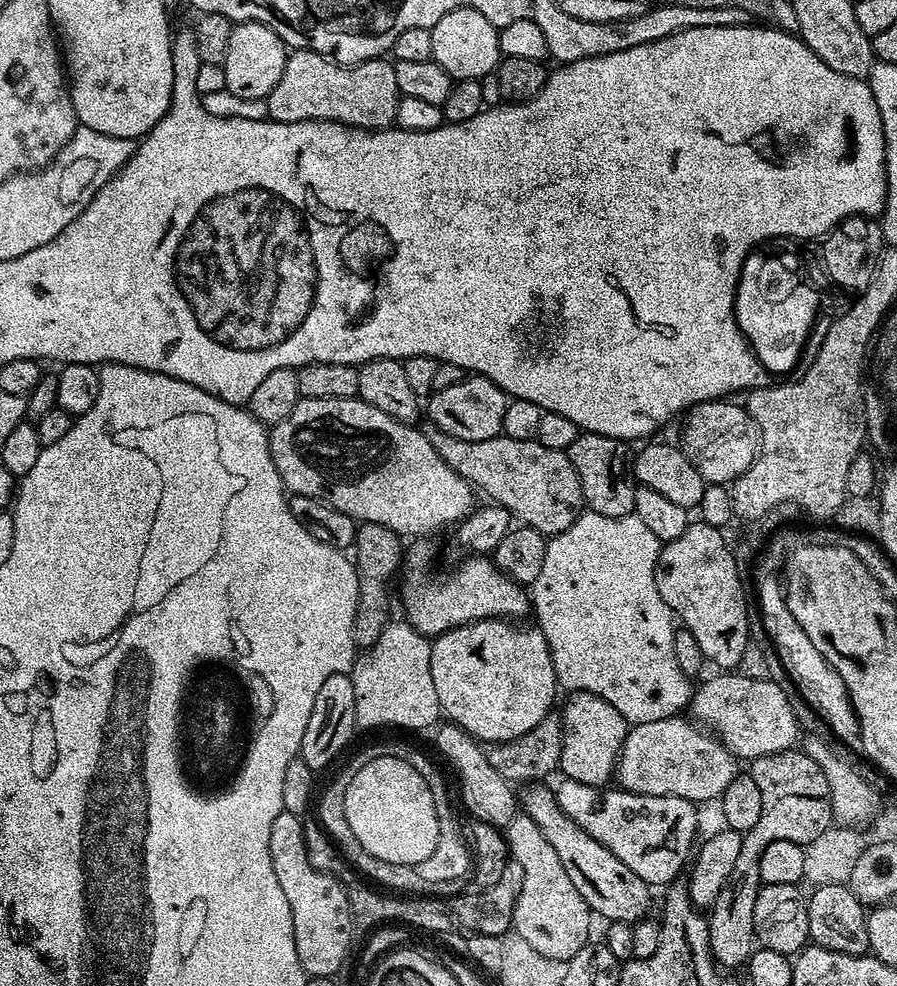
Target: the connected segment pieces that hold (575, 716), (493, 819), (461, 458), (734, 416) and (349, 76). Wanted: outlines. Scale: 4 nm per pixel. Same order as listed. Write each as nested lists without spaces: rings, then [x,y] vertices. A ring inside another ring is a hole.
[[[573,692],[567,699],[568,701],[565,702],[560,712],[560,721],[564,723],[564,741],[562,742],[559,771],[564,772],[563,775],[567,779],[582,782],[586,786],[599,788],[607,785],[613,779],[616,762],[624,748],[624,739],[628,736],[630,725],[622,718],[622,714],[618,714],[618,710],[614,710],[614,706],[610,706],[610,702],[598,698],[598,694]]]
[[[451,722],[441,723],[435,729],[435,732],[437,750],[456,767],[458,778],[456,780],[461,792],[460,804],[462,808],[465,808],[465,813],[468,816],[478,818],[482,822],[492,824],[495,828],[501,830],[507,828],[512,817],[517,815],[518,812],[517,805],[516,808],[512,805],[513,785],[504,780],[502,774],[498,774],[498,770],[494,770],[494,766],[490,766],[484,748],[473,740],[467,732],[457,728]]]
[[[434,423],[425,425],[422,428],[424,437],[434,450],[438,450],[438,458],[442,458],[452,472],[467,480],[473,489],[480,491],[481,488],[491,503],[511,512],[523,527],[533,528],[551,538],[570,530],[580,513],[585,511],[582,482],[567,452],[550,450],[550,446],[542,446],[535,439],[519,440],[503,434],[482,442],[466,442],[446,434]]]
[[[710,400],[695,404],[688,410],[685,419],[680,447],[705,483],[730,484],[756,460],[760,431],[745,407],[733,404],[730,400]]]
[[[307,48],[289,51],[282,78],[278,78],[278,86],[274,86],[267,98],[268,119],[273,122],[329,120],[348,128],[369,130],[393,127],[401,94],[392,64],[386,61],[377,58],[346,65]]]

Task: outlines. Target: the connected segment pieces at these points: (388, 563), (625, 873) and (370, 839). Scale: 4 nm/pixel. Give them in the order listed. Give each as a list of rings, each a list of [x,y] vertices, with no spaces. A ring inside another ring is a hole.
[[[360,524],[356,529],[354,563],[360,583],[360,601],[352,633],[357,649],[371,648],[374,642],[378,642],[378,634],[382,634],[382,630],[390,623],[387,584],[400,564],[400,544],[402,544],[401,537],[397,536],[394,530],[381,524]]]
[[[532,786],[527,789],[528,797],[522,804],[523,815],[528,816],[538,825],[538,830],[542,830],[542,835],[546,837],[546,842],[554,846],[554,851],[558,854],[558,859],[562,861],[562,866],[566,869],[566,875],[570,877],[570,882],[574,882],[574,887],[578,889],[578,894],[587,902],[589,909],[597,917],[605,916],[605,921],[614,924],[633,925],[649,915],[648,907],[652,904],[653,889],[630,866],[626,866],[602,842],[590,838],[584,830],[563,811],[561,811],[556,801],[556,793],[548,786]]]
[[[379,756],[362,766],[354,778],[346,786],[344,799],[344,817],[350,822],[350,830],[354,830],[354,838],[368,850],[374,858],[388,863],[402,863],[418,866],[438,846],[438,822],[440,814],[434,806],[434,798],[430,794],[430,786],[410,766],[408,760],[394,758],[393,756]]]

